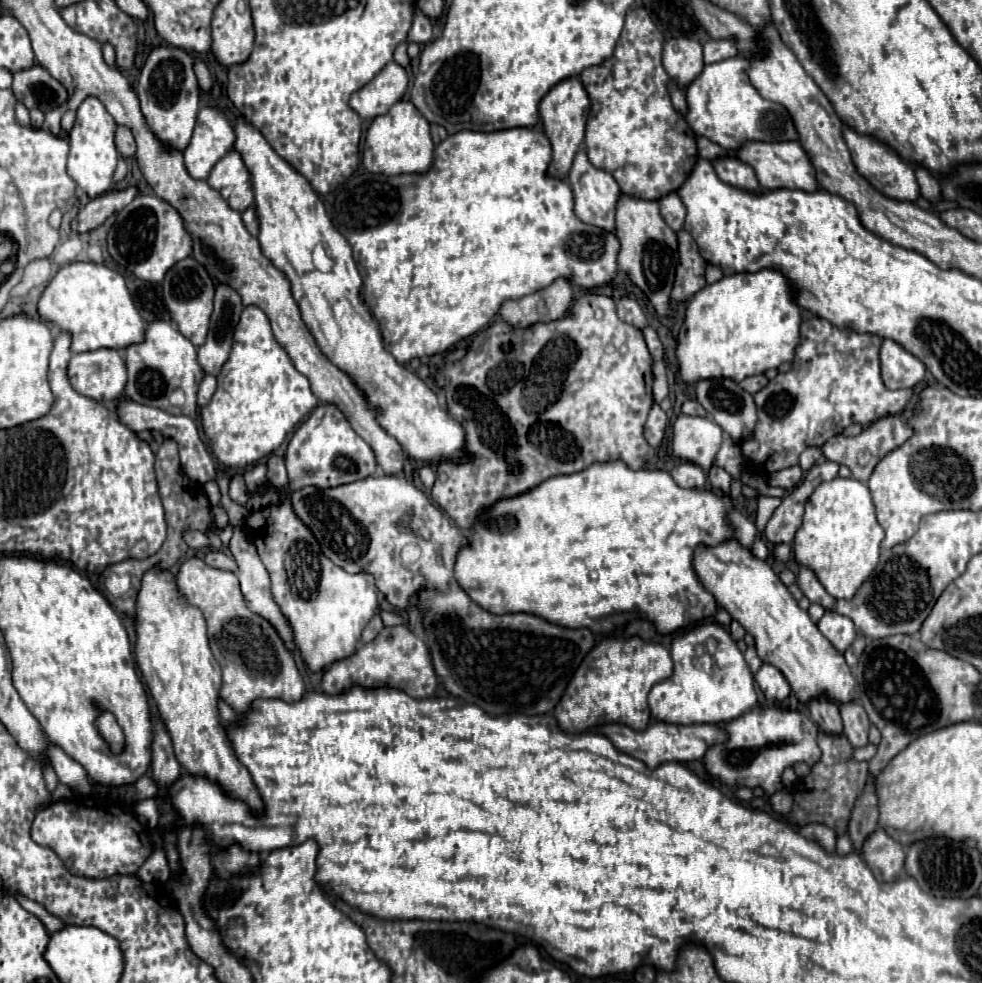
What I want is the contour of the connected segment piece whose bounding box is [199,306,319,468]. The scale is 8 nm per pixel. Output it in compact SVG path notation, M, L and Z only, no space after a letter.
M247 306L241 312L239 324L233 332L233 346L227 362L217 374L217 390L207 406L199 410L201 426L205 436L209 438L211 452L221 466L229 468L245 468L255 464L261 458L271 456L285 440L285 436L319 404L309 388L309 380L293 366L287 352L277 344L271 332L269 318L257 306Z

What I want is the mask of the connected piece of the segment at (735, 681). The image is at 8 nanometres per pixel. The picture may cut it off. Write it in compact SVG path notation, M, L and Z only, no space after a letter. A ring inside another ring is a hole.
M715 622L699 624L693 630L677 636L671 642L671 658L675 662L673 674L667 680L657 682L647 696L651 716L655 720L669 722L669 724L725 724L759 704L757 692L753 686L753 674L743 654L739 652L735 640L729 636L729 632L721 624L715 624Z

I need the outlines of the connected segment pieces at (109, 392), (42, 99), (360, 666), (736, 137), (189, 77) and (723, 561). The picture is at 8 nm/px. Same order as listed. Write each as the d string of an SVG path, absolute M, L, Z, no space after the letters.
M113 348L73 354L67 366L71 386L97 402L113 402L123 394L127 370L123 358Z
M43 66L17 72L13 76L13 94L27 108L39 108L43 112L67 102L67 90Z
M391 626L391 628L383 628L375 640L363 644L363 648L359 648L351 658L339 660L323 672L321 688L327 694L343 692L353 684L363 684L363 686L391 684L393 688L403 688L403 692L407 692L413 698L429 698L435 694L439 680L433 670L427 644L411 630L407 632L407 626Z
M735 56L719 64L709 64L705 70L687 86L685 96L689 104L687 122L697 136L705 136L725 150L739 150L745 142L785 142L797 140L799 134L793 126L789 112L775 102L761 98L745 74L747 60Z
M175 46L155 48L149 54L137 82L137 98L141 104L143 118L149 130L155 134L155 138L169 150L183 152L195 128L199 110L199 84L193 72L193 62L195 62L193 54L183 48Z
M729 538L717 546L699 544L693 552L693 570L717 604L755 638L759 658L783 672L801 702L807 702L807 696L819 696L819 692L827 692L835 702L853 700L855 678L845 658L835 652L809 614L797 606L765 560L755 558L737 538Z

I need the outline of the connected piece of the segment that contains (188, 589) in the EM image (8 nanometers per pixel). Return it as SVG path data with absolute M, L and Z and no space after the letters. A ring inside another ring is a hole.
M187 558L177 574L179 590L187 596L189 604L201 608L209 626L209 644L215 660L221 664L223 684L221 698L237 712L247 712L249 704L257 698L281 698L285 702L295 702L303 696L305 686L295 666L293 654L283 644L277 630L251 612L241 590L239 580L233 572L215 570L207 566L201 558ZM223 628L223 646L221 646Z

